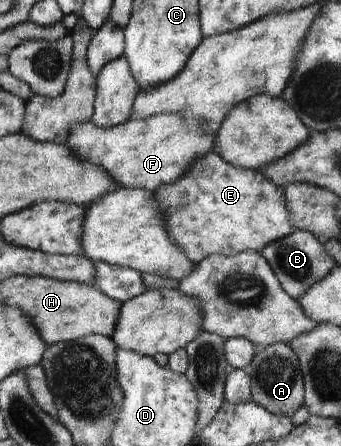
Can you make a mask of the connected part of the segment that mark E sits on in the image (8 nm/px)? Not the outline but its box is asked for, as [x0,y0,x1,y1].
[153,150,294,264]

